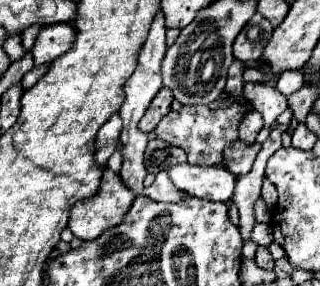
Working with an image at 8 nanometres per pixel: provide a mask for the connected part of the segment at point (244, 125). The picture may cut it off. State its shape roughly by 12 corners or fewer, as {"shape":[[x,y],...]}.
{"shape":[[255,110],[243,118],[239,140],[255,142],[263,118]]}

